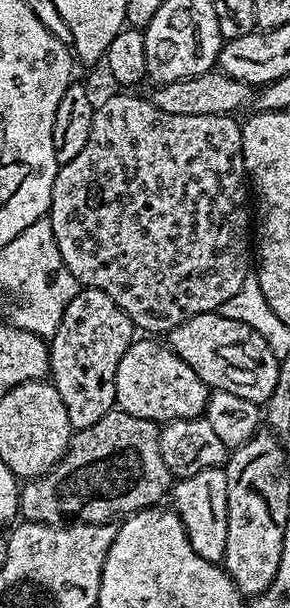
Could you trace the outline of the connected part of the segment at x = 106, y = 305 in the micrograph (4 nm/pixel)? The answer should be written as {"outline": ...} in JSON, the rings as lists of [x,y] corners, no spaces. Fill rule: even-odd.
{"outline":[[[78,289],[67,304],[63,320],[49,342],[49,374],[53,387],[59,392],[67,408],[69,425],[74,431],[99,424],[107,412],[114,409],[115,372],[119,372],[119,360],[123,352],[135,341],[133,321],[102,290]]]}

